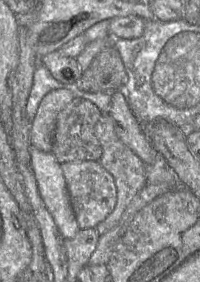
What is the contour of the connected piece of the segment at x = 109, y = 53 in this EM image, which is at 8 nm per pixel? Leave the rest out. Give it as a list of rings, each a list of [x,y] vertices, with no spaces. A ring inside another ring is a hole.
[[[109,47],[101,51],[83,71],[77,82],[78,88],[85,92],[109,92],[123,89],[126,70],[116,49]]]

